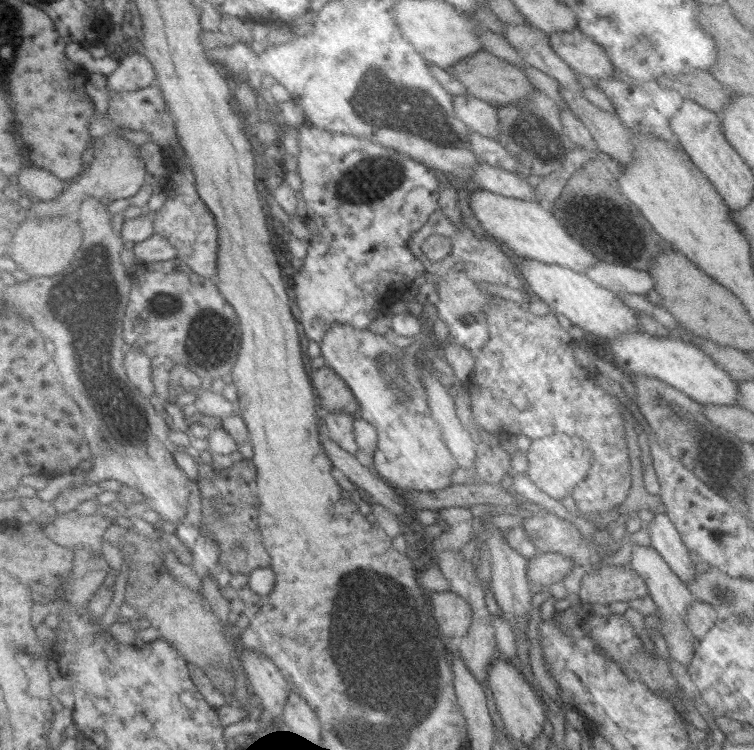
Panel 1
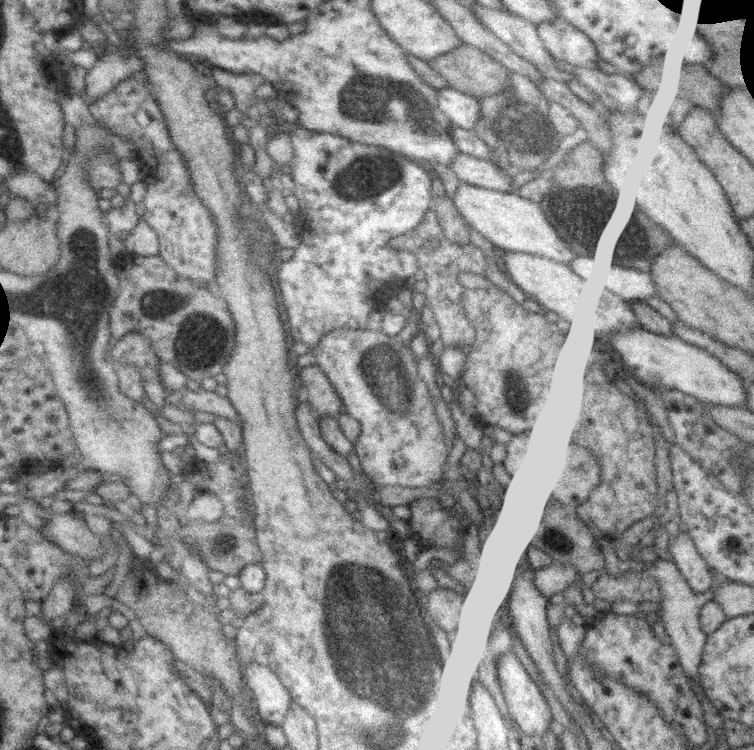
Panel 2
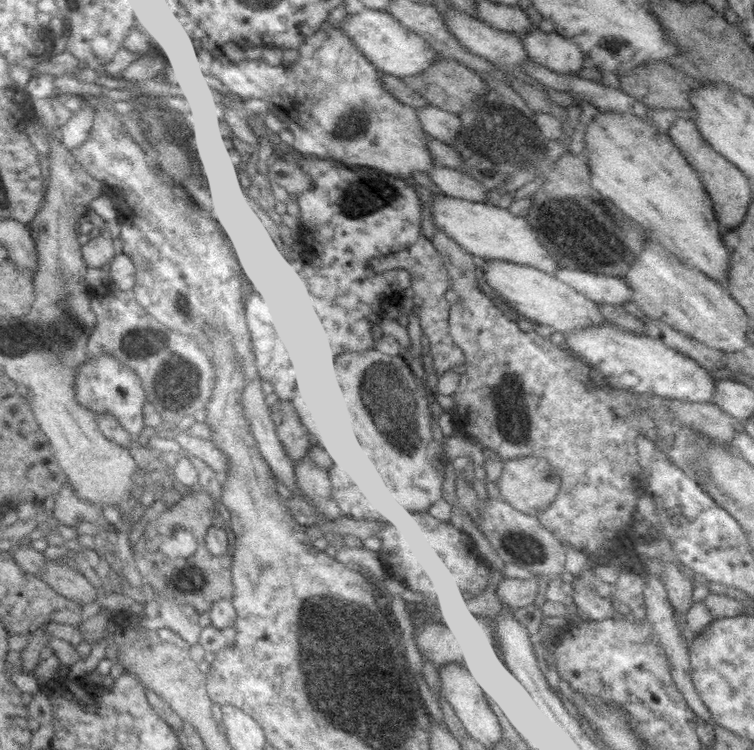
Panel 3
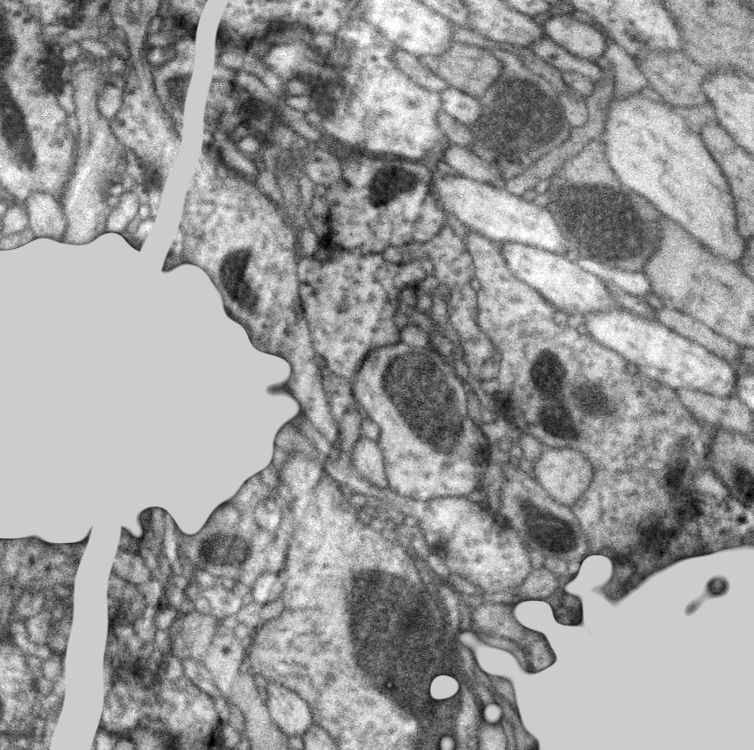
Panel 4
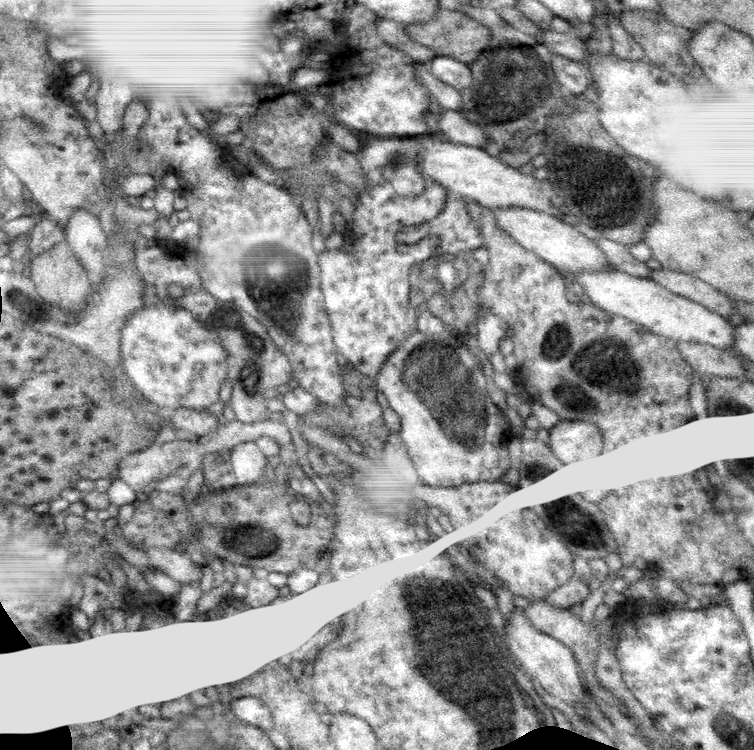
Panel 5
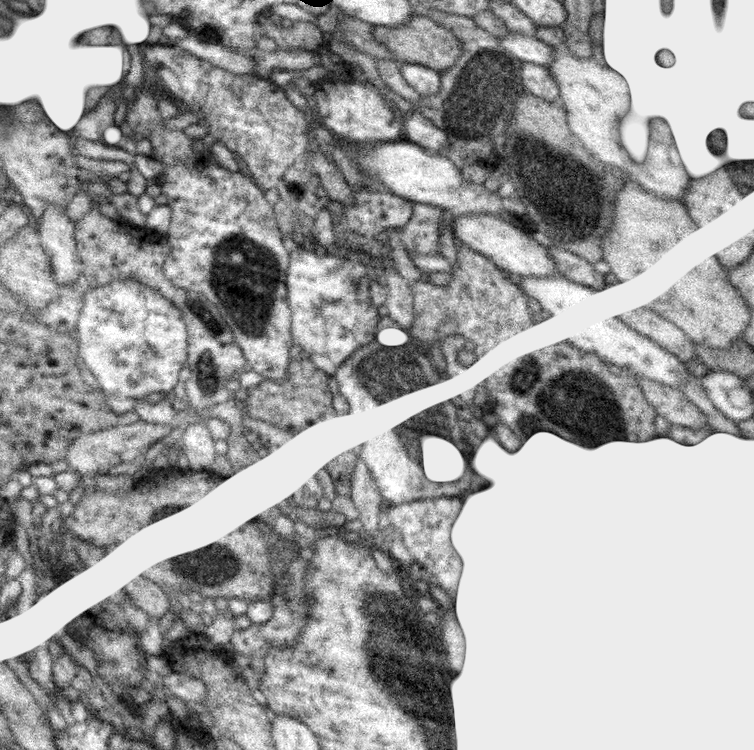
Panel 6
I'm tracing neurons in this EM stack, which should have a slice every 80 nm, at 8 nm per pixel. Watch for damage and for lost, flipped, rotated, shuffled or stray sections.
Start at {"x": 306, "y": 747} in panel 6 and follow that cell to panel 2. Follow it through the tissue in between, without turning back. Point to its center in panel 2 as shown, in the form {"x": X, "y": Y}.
{"x": 272, "y": 698}

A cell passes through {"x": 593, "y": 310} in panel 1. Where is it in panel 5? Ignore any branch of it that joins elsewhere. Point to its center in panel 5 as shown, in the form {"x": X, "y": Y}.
{"x": 550, "y": 239}

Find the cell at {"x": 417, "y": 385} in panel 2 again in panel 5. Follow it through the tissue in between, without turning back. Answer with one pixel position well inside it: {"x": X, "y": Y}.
{"x": 449, "y": 426}

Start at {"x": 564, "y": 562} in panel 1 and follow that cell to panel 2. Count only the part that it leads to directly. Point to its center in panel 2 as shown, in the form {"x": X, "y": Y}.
{"x": 550, "y": 581}

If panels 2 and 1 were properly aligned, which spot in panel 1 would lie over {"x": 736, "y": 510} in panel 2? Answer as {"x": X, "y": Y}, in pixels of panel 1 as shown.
{"x": 717, "y": 503}

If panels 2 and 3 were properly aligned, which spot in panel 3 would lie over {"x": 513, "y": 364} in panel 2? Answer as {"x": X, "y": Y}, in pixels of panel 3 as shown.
{"x": 508, "y": 384}

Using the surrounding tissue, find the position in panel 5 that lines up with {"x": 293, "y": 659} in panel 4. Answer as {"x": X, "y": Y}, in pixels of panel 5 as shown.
{"x": 350, "y": 680}

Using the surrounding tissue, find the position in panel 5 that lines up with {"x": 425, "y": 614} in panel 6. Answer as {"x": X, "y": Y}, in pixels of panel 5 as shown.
{"x": 475, "y": 603}

